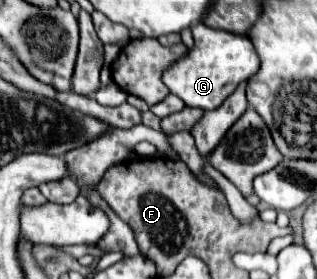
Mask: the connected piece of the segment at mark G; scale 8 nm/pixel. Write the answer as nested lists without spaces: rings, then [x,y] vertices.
[[[202,22],[194,24],[192,36],[194,48],[186,54],[186,58],[178,60],[176,64],[172,64],[170,70],[166,70],[162,82],[172,94],[180,96],[186,106],[216,110],[238,88],[238,84],[250,80],[250,76],[258,72],[260,56],[248,36],[238,36],[226,30],[214,30]]]

